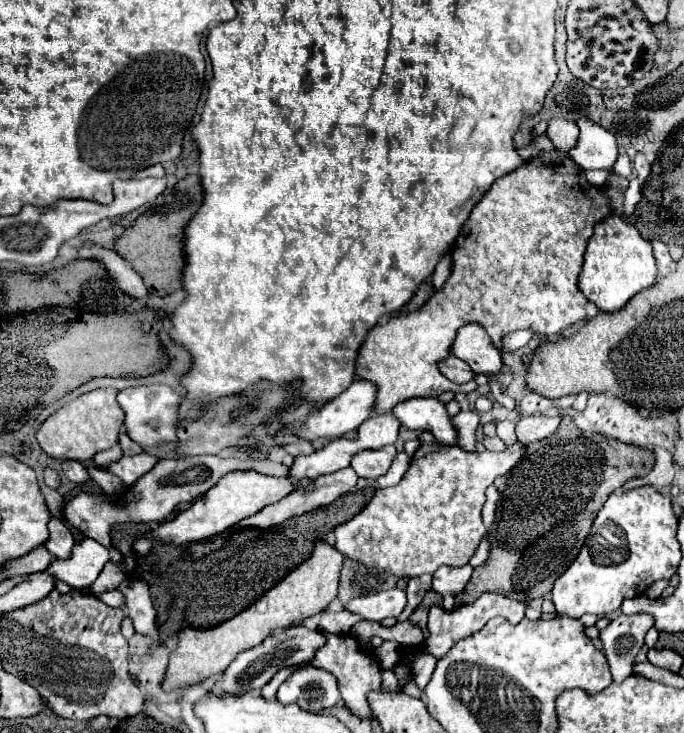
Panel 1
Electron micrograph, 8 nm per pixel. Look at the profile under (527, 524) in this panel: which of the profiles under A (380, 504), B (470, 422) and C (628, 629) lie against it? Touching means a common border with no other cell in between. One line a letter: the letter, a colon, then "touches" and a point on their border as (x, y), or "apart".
A: touches (512, 467)
B: apart
C: apart

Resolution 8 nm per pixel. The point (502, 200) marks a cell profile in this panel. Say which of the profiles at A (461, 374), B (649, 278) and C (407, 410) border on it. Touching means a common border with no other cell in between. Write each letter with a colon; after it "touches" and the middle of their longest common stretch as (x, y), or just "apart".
A: touches (441, 372)
B: touches (583, 258)
C: touches (413, 398)

